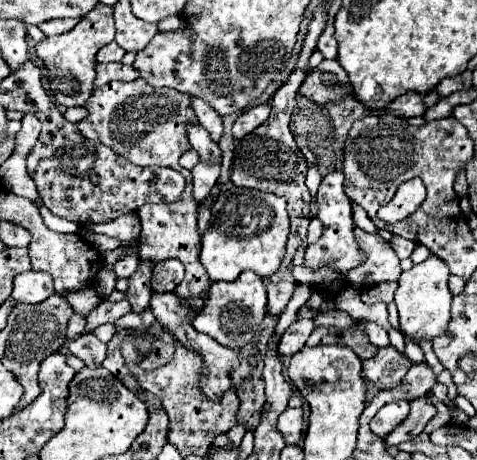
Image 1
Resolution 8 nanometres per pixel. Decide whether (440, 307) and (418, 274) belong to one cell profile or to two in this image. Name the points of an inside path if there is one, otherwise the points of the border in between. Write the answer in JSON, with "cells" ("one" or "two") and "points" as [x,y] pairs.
{"cells":"one","points":[[429,289]]}

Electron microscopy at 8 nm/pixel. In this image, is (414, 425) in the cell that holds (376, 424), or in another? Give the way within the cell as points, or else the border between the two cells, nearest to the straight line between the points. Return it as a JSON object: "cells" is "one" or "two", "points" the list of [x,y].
{"cells":"two","points":[[385,441],[386,438],[398,426],[400,426],[400,424],[404,423],[404,420],[407,420],[411,408],[410,403]]}

